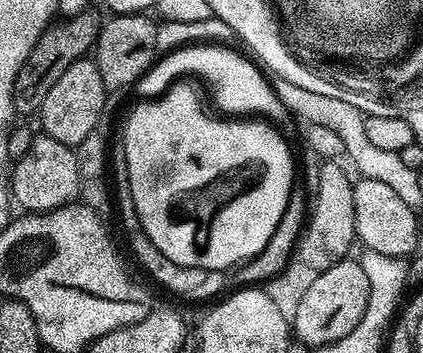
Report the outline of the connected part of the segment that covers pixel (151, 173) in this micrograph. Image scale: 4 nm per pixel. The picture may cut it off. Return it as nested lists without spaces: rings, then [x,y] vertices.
[[[179,88],[177,93],[167,95],[166,100],[143,100],[140,108],[135,108],[127,116],[127,125],[123,128],[121,139],[125,144],[125,162],[127,163],[129,176],[129,190],[133,194],[133,204],[137,210],[137,218],[145,230],[145,234],[173,262],[177,262],[181,268],[201,267],[209,270],[234,269],[244,262],[256,256],[262,248],[273,238],[273,234],[279,228],[285,214],[285,206],[291,197],[291,185],[296,183],[295,160],[293,148],[283,148],[279,144],[279,136],[270,132],[259,124],[218,124],[216,120],[207,120],[203,112],[199,112],[199,104],[195,104],[195,96],[187,92],[187,88]]]

